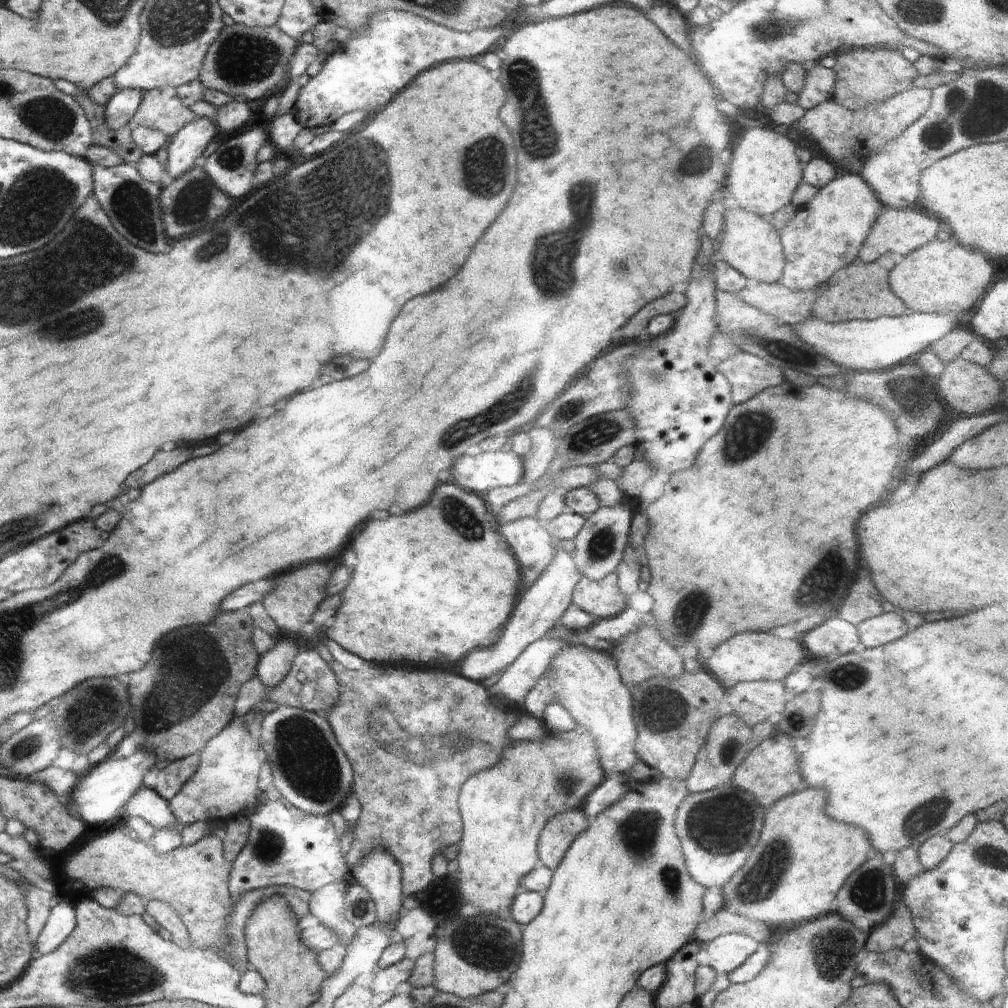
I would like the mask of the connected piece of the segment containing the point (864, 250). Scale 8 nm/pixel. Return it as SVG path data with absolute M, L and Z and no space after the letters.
M890 208L888 212L880 214L880 218L874 222L872 232L868 234L866 242L860 248L860 258L864 262L874 262L884 252L894 252L894 254L906 256L912 250L924 246L928 240L932 240L934 234L936 234L936 230L938 230L938 222L932 220L926 214L912 212L912 210L896 210L896 208Z

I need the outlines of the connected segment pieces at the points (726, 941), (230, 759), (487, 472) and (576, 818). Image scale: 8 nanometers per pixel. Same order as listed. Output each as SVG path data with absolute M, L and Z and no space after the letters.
M744 934L720 936L708 944L710 966L720 974L728 974L732 968L742 964L756 948L758 944Z
M234 718L204 745L200 752L198 770L168 802L170 810L184 824L212 818L226 823L233 820L232 816L240 816L240 812L244 812L244 816L248 816L248 812L256 812L256 804L260 804L260 788L256 788L256 776L260 776L260 764L264 764L264 756L261 742L251 726L245 723L245 718Z
M482 452L478 456L458 456L454 458L454 482L466 490L488 492L490 488L510 486L520 480L522 464L512 452Z
M568 810L548 820L538 840L538 856L542 864L550 870L556 870L572 840L586 828L588 820L586 814L580 810Z

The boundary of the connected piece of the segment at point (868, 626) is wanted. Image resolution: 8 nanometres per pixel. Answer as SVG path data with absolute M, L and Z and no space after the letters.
M884 612L880 616L868 618L858 626L858 636L860 642L866 648L874 648L874 646L882 646L888 644L900 636L904 636L908 632L906 622L894 614L894 612Z

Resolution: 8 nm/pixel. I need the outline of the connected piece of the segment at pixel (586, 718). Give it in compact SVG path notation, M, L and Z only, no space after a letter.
M582 644L562 645L534 690L528 692L526 710L538 718L538 706L544 710L552 700L560 702L578 724L584 724L594 734L598 750L604 758L604 768L608 768L608 776L612 776L612 772L628 772L636 760L636 752L632 752L636 726L630 718L633 707L632 696L628 692L630 687L622 684L620 678L616 660L610 654L590 650Z

